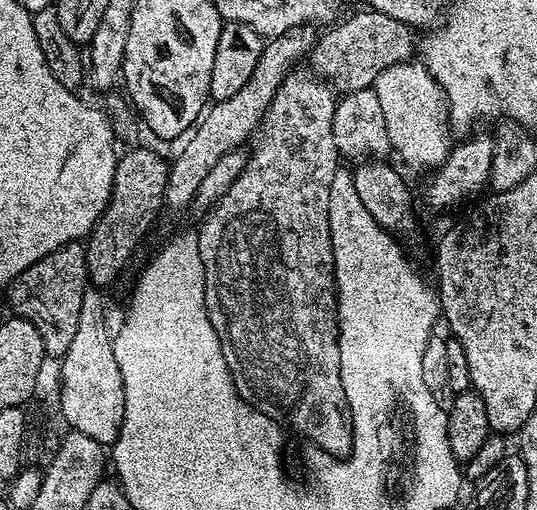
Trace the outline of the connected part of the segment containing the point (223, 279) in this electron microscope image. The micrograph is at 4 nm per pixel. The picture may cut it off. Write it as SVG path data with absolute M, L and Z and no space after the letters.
M293 69L292 73L287 74L282 80L278 92L260 121L258 133L254 138L256 147L253 148L252 154L250 150L247 155L244 171L230 184L230 188L216 201L215 206L203 215L204 223L198 226L198 252L202 252L202 268L206 284L204 307L210 316L210 324L214 324L214 332L218 332L218 340L222 344L222 356L226 356L226 364L230 368L234 388L238 388L238 396L246 400L246 404L258 408L258 412L275 418L277 422L281 424L289 422L302 437L312 441L313 447L327 450L333 456L344 456L352 449L352 424L340 375L340 335L336 324L336 261L330 234L330 184L338 168L332 125L338 98L333 87L323 77L311 69L300 69Z

